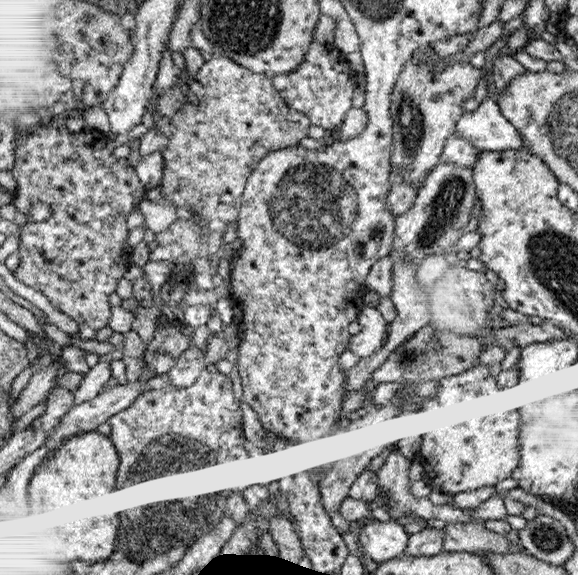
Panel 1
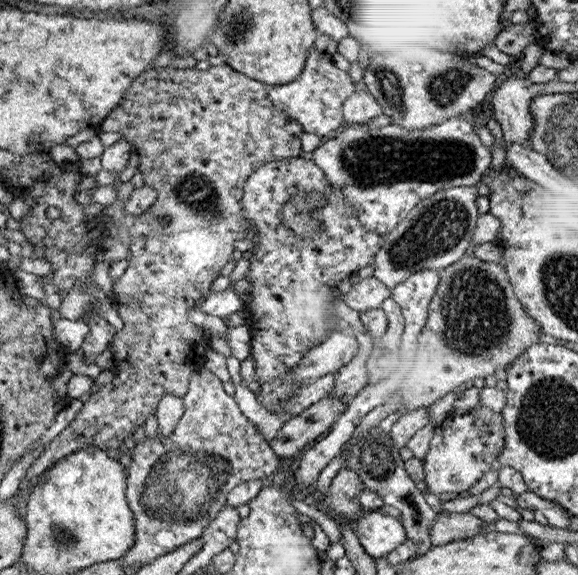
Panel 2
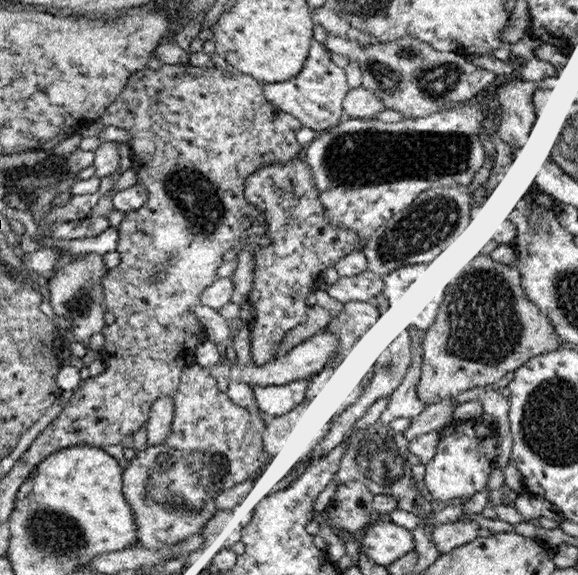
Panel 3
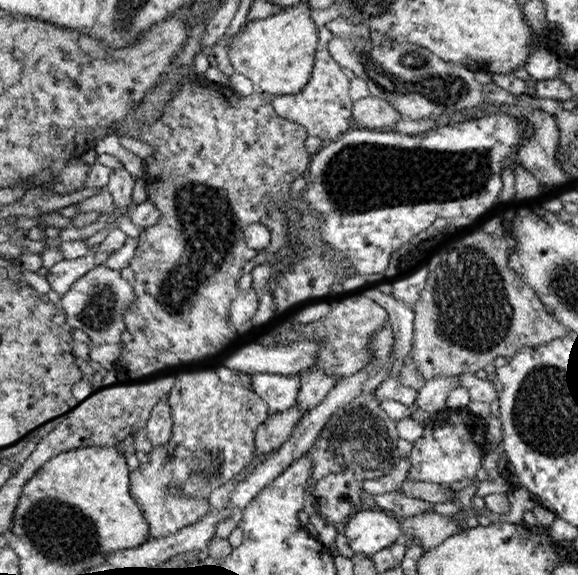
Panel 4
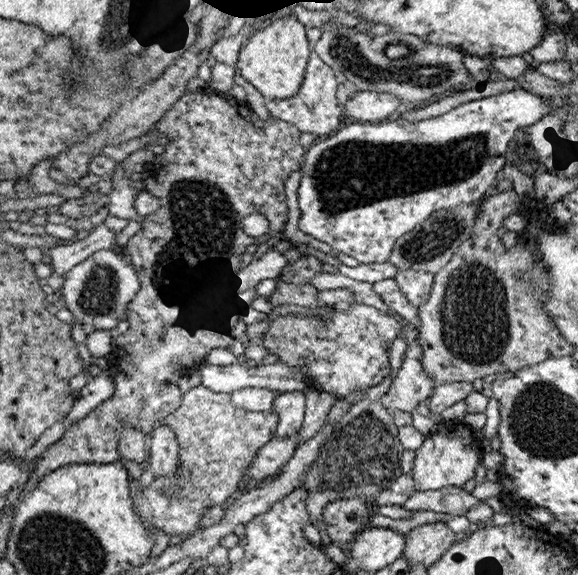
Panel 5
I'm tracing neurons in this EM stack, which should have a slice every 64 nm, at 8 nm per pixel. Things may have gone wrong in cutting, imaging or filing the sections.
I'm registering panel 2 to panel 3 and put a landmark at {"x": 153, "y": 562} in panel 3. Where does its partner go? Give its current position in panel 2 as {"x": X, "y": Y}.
{"x": 158, "y": 566}

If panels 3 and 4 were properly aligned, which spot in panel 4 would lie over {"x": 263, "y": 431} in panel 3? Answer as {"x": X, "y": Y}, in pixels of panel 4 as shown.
{"x": 263, "y": 421}

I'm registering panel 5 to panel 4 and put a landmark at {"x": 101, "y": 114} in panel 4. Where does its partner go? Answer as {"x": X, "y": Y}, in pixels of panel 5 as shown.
{"x": 97, "y": 109}

